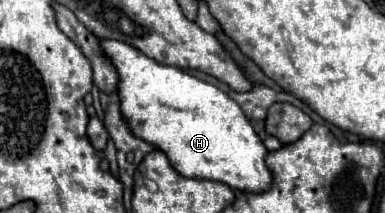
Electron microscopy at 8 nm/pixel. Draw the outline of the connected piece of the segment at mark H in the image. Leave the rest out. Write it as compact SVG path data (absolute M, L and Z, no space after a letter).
M115 39L101 43L121 71L121 111L133 123L133 133L165 151L181 175L221 181L231 189L249 193L271 189L273 175L265 163L267 149L241 107L225 91L187 75L179 67L161 65L127 43Z

